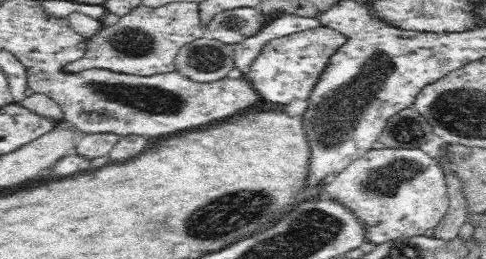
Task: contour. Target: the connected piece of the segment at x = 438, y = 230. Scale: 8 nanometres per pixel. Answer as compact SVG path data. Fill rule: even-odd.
M445 182L448 184L447 195L449 205L446 214L442 216L440 222L432 228L432 236L436 240L452 242L458 238L460 228L466 223L467 210L465 210L465 200L460 198L460 190L456 190L456 182Z

